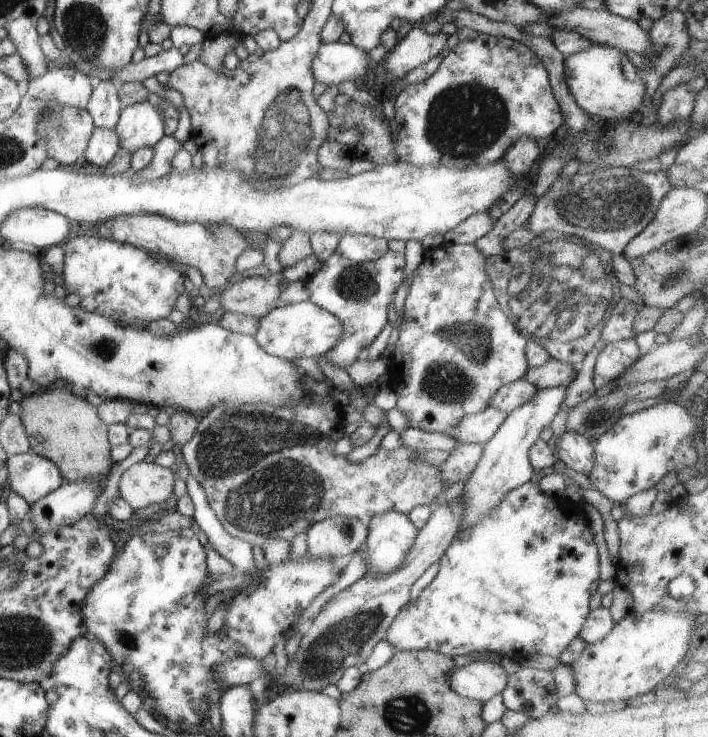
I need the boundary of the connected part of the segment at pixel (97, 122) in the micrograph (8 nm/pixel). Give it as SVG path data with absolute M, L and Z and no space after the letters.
M108 79L97 80L86 108L92 115L94 126L114 129L122 109L118 85Z

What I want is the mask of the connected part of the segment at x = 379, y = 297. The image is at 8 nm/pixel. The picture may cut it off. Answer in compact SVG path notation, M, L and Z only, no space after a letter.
M337 250L320 262L320 269L306 285L311 291L311 303L326 309L342 323L340 342L327 350L323 357L334 366L346 369L358 360L363 348L368 348L388 322L388 308L394 290L398 289L404 270L404 254L394 251L384 253L375 261L353 261L342 256Z

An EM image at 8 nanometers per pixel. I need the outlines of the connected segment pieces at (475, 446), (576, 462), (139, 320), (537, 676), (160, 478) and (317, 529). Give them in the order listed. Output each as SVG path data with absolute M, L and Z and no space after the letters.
M462 443L456 450L448 455L446 462L439 466L439 477L443 479L450 487L458 482L467 479L471 472L476 468L478 461L483 455L484 444L481 443Z
M566 429L556 440L556 452L567 468L588 474L594 466L594 449L589 440L579 432Z
M77 235L62 245L65 255L61 276L68 292L80 296L84 310L146 329L147 322L167 318L176 298L184 293L184 277L179 270L158 262L153 255L135 246L96 235Z
M521 667L516 673L509 675L506 688L500 693L504 706L511 711L525 714L530 719L542 718L550 712L561 697L556 692L552 671Z
M140 461L134 463L119 482L121 497L134 511L161 504L173 493L177 478L170 467Z
M343 516L324 519L307 530L310 557L340 557L363 548L369 528L359 518Z

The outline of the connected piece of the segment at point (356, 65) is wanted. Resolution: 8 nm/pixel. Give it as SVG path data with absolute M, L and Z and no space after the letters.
M322 43L311 60L313 77L317 83L338 85L345 80L366 78L369 52L354 44Z

